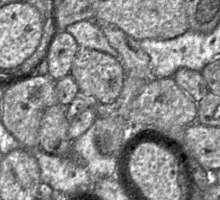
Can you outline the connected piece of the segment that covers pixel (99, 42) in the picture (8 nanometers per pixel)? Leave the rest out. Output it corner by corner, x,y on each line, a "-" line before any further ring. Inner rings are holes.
82,20
71,24
65,30
70,33
79,45
79,48
90,48
105,52
114,58
120,60
119,52
114,49
100,26
95,20

